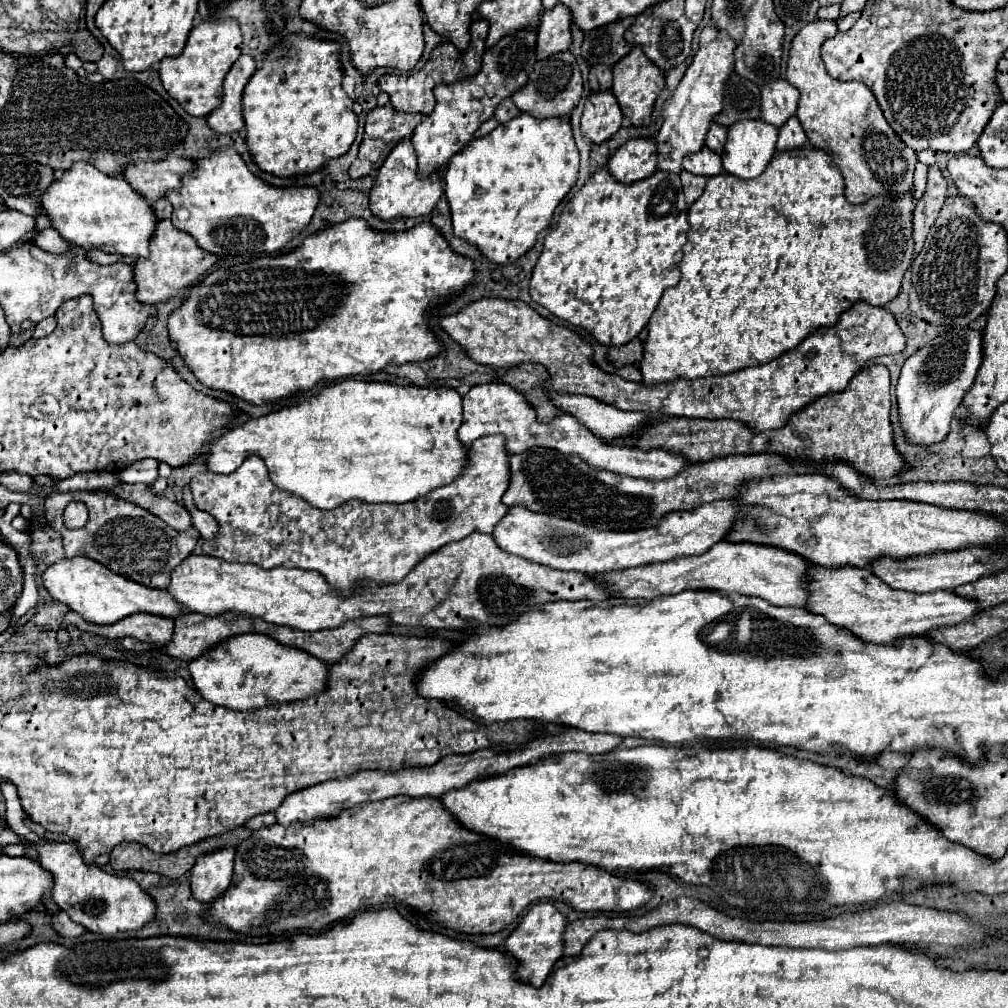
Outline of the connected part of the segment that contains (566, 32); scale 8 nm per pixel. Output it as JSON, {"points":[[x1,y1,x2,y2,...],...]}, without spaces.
{"points":[[556,3,552,9,542,13,542,21,538,27,538,43,536,57,548,57,560,51,566,51,572,43,572,15,566,5]]}

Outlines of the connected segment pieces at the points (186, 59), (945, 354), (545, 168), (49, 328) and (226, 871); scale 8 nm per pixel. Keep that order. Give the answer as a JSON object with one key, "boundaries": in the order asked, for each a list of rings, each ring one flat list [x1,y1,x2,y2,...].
{"boundaries":[[[236,19,222,21,202,21,198,23,190,35,184,51,178,57,164,57,160,63,160,79,164,89,190,113,196,117,208,115,214,107,220,105,222,97,222,81,230,71,232,63,240,55,242,33]],[[954,327,906,359,896,385,896,397,900,423,908,441,918,445,932,445,948,435,950,421,964,395,970,391,982,359,982,333,970,327]],[[518,113,508,123,498,125,492,133,472,139,466,149,456,153,446,165,446,199,450,203,450,217,454,233,476,245,484,257,494,263,514,263,534,243,540,231,550,227,554,209,568,195,578,179,578,149,572,137,570,121,564,117,530,117]],[[48,317,42,323,36,323,34,327,34,337,46,337,56,329,56,317]],[[226,847,222,851,204,855,192,867,192,897,200,903,210,905,230,887,234,873,234,849]]]}

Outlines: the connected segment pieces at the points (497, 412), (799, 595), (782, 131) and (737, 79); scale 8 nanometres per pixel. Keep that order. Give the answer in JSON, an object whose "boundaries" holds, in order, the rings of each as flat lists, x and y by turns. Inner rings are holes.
{"boundaries":[[[492,381,492,383,482,383,474,385,466,395,464,395,464,421,458,429,458,439,466,447,472,445,478,437,484,435,504,435,506,437,506,449,508,453,522,453,530,447,550,447,566,455,578,455,590,467,602,469,602,471,612,471,618,475,628,475,628,477,638,477,646,481,668,481,674,479,678,473,688,469,688,459,680,453,656,447,656,449,638,449,638,447,626,447,626,445,614,445,606,443,602,437,590,433,576,417,570,415,560,415,552,423,540,423,536,417,534,407,526,401,522,391,514,391,514,387,502,383,502,381]],[[720,541,718,545,710,547,710,551,698,557,682,557,666,563,652,563,616,573,602,573,596,579,604,581,614,591,614,595,632,597,632,599,634,597,654,599,658,595,674,595,686,589,712,589,720,593,740,593,748,597,760,597,780,607,806,609,810,599,810,589,806,587,810,583,808,571,812,567,816,567,812,561,782,547]],[[790,117,790,121,786,121,786,125,782,125,778,129,778,143,776,143,778,151,804,147,806,143,808,143,808,137,806,137,806,133,796,117]],[[736,71,726,81,724,93,724,107,714,121,728,127,740,119,754,119,760,117,760,89,752,81,742,79]]]}

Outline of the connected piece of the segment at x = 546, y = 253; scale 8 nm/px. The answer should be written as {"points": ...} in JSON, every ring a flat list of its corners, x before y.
{"points":[[596,167,596,171,588,177,588,181,584,183,584,187,570,199,570,203,564,207,560,221,556,225,556,229,552,231,552,235,546,235,544,239,544,249,542,255,538,257,534,271,532,271,532,279,530,279,530,295,536,303,540,303,542,307,546,307,550,313,554,313,556,317,582,327,586,331,590,331,600,343,604,345,624,345,628,341,632,341,642,327,648,323,650,315,654,313,664,289,674,287,680,281,680,261,682,261,682,247,686,243,686,233,688,233,688,205,684,201,684,193,682,193,682,185,680,185,680,177,670,177,670,173,652,173,650,177,642,179,642,181,634,181,634,183,622,183,618,181,608,167]]}

